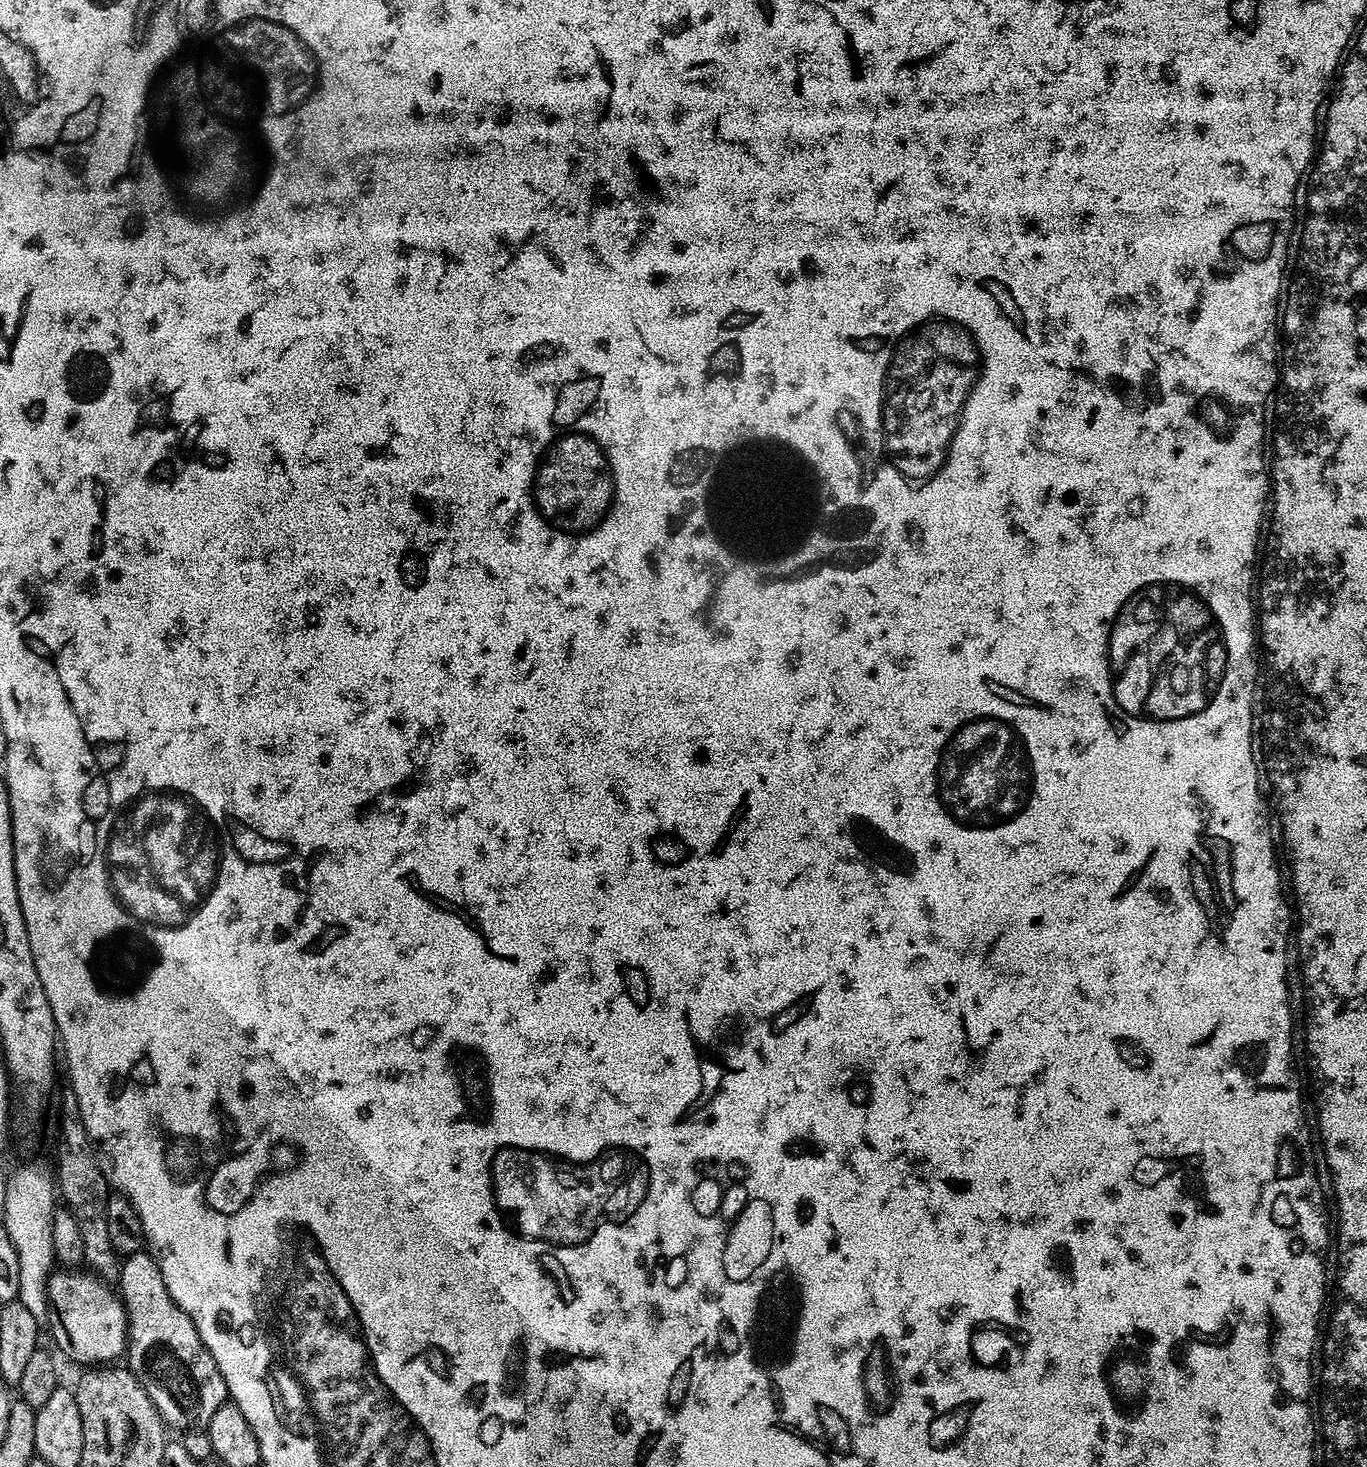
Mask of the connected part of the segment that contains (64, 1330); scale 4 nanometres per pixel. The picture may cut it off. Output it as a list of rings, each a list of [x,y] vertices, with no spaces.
[[[56,1270],[48,1278],[50,1311],[46,1324],[52,1327],[56,1344],[76,1364],[104,1366],[125,1355],[128,1346],[128,1314],[124,1301],[107,1283],[88,1270]]]

